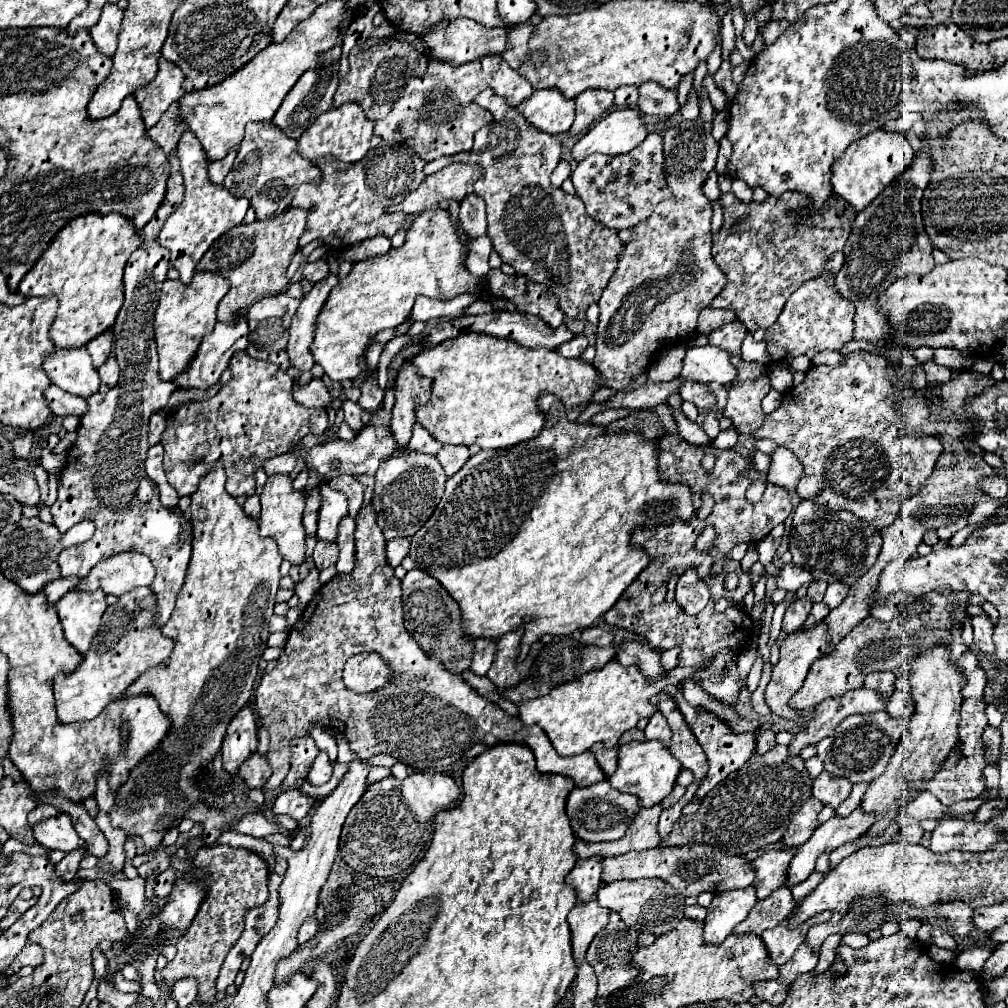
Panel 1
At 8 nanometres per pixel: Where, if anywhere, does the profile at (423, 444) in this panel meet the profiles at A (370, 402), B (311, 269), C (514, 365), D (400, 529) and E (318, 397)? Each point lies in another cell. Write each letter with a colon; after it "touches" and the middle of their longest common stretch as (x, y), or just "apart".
A: apart
B: apart
C: touches (429, 432)
D: touches (421, 452)
E: apart

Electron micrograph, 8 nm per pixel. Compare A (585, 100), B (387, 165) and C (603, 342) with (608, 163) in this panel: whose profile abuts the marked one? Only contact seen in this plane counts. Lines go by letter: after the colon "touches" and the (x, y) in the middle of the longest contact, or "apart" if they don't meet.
A: apart
B: apart
C: touches (664, 182)

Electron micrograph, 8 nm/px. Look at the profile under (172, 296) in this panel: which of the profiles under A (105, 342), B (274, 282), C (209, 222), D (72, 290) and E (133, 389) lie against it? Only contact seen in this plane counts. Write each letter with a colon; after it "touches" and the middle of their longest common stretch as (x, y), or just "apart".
A: apart
B: touches (225, 294)
C: touches (188, 283)
D: apart
E: touches (154, 337)

